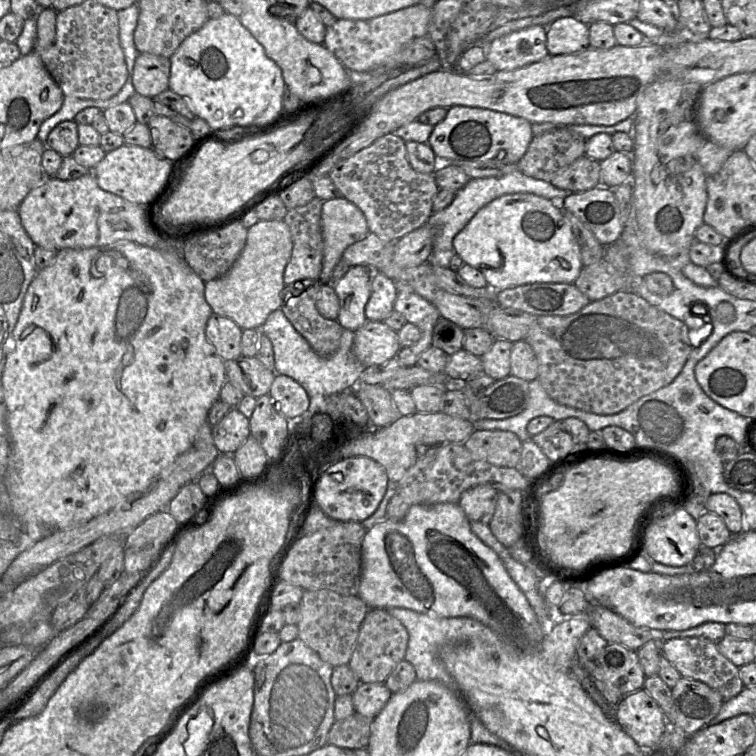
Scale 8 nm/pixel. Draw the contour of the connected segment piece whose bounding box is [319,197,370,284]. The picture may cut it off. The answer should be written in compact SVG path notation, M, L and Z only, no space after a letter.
M345 199L325 200L321 211L321 233L324 243L321 284L331 283L334 267L347 247L363 240L369 233L363 212Z

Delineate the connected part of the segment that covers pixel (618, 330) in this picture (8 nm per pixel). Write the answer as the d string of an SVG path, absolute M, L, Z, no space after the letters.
M618 291L618 292L616 292L612 295L609 295L603 299L600 299L597 301L591 301L588 305L586 305L580 311L578 311L575 314L569 315L569 316L539 316L539 317L537 317L531 325L531 327L528 331L528 334L525 338L525 341L530 344L530 346L532 347L534 353L537 357L537 360L538 360L538 377L537 377L537 379L540 381L543 388L546 390L546 392L549 394L549 396L553 400L555 400L556 402L558 402L562 405L576 408L579 410L583 410L586 412L595 413L595 414L599 414L599 415L612 415L612 414L619 413L622 410L626 409L628 406L630 406L632 403L634 403L635 401L637 401L641 397L646 396L648 394L651 394L651 393L659 390L660 388L663 388L663 387L669 385L682 371L682 369L683 369L692 349L693 349L692 339L693 339L693 335L691 334L691 340L690 340L690 330L688 329L687 325L684 322L682 322L681 320L678 320L676 318L672 317L671 315L669 315L668 313L662 311L661 309L649 304L645 299L643 299L641 296L639 296L635 292Z

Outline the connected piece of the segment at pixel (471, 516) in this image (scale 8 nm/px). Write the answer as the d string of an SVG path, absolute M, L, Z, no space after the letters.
M483 484L462 492L458 501L469 521L489 524L495 511L499 491Z

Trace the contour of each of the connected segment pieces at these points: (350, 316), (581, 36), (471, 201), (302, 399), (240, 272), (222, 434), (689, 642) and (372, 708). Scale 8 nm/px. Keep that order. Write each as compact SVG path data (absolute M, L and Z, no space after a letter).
M354 265L339 281L332 284L340 305L337 321L344 329L356 331L366 323L365 307L371 294L373 272L375 271L368 266Z
M574 16L560 17L547 27L550 55L574 54L590 47L589 25Z
M515 170L502 177L472 178L456 192L453 202L446 208L433 212L427 225L434 229L433 251L452 251L454 237L469 223L473 216L494 199L515 193L531 193L554 202L560 202L571 192L553 186L549 181L535 179Z
M276 374L268 394L276 408L291 422L303 417L311 405L307 391L286 375Z
M259 220L248 228L243 250L223 276L205 282L204 295L212 311L232 319L241 329L258 329L271 312L281 308L284 270L293 242L288 225L282 220Z
M232 408L212 427L214 444L220 454L233 455L250 435L249 419L237 408Z
M686 637L668 640L662 644L662 655L678 670L682 677L698 680L718 691L724 701L737 696L744 684L739 667L723 656L717 643L705 638Z
M360 683L352 693L354 710L374 719L391 698L392 693L384 683Z

